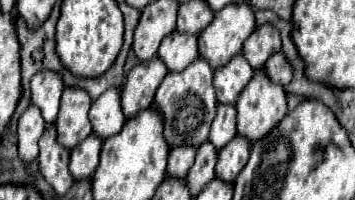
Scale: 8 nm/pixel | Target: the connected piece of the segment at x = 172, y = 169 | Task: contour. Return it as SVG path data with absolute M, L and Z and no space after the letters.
M179 146L169 152L169 164L167 164L167 174L173 178L183 180L195 160L195 148L193 146Z

